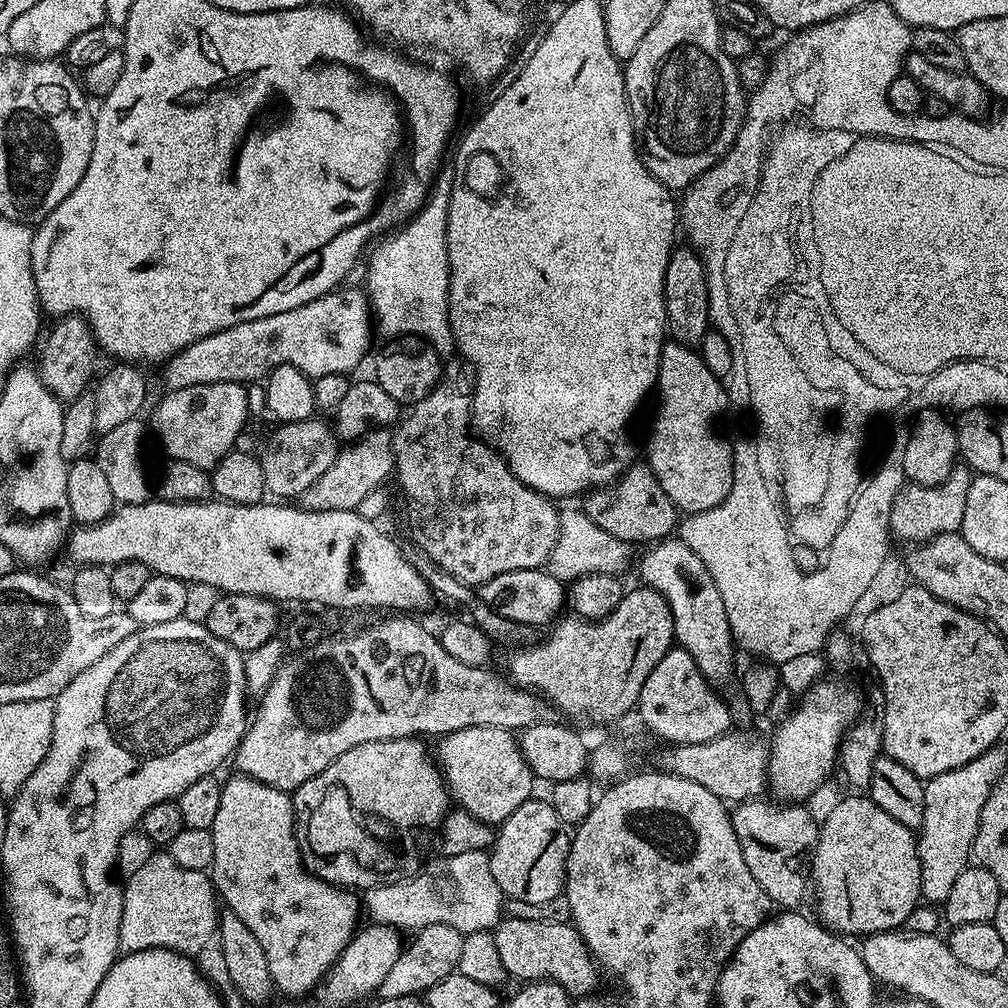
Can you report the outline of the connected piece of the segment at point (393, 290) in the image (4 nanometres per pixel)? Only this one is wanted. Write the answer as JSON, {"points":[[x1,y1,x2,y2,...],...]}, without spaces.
{"points":[[437,175,420,211,408,223,401,224,391,234,385,235,371,249,372,257,371,252,367,257,366,295,374,317,375,331,393,338,420,336,427,347,441,358,456,352,448,317,450,266,446,246,446,218,451,192,451,175]]}

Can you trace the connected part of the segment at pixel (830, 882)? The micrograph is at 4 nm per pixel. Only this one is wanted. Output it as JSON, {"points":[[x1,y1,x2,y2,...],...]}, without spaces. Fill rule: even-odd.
{"points":[[848,794,845,800,840,800,828,812,828,817,825,820,821,819,818,824,818,831,816,834,816,843,811,849,812,855,812,876,810,872,810,888,816,891,816,912,819,923,827,928,833,934,839,934,844,938,863,938,866,936,873,936,875,932,890,932,899,929,901,926,907,925,910,914,921,903,922,897,920,895,920,859,916,853,917,837,909,828,902,826,900,822,890,818,888,814,872,799,864,794]]}

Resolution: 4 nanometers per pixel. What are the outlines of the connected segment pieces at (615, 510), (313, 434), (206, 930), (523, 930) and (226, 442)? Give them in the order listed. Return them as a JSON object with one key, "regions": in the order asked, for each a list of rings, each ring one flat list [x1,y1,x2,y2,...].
{"regions":[[[646,462,632,463,619,480,613,480,603,488,589,491,583,500,582,510,586,518,590,518,590,522,595,522,602,530,606,530,606,534,614,534,614,538,626,542,629,546,651,546,669,539,678,528,678,510,674,502,666,498,662,482,658,482,654,470]],[[318,418,281,423,278,428,265,442,264,452,259,453,262,474,266,474,266,486,271,495,276,495,273,497,298,498,310,486,314,486,314,482,322,478,330,466,336,464,336,457,342,448,335,431,329,425,327,428]],[[158,858,147,860,141,869,125,879,123,890,123,916,119,927,119,942,125,953,141,952,152,948,170,949,189,958,201,952,207,940,219,929,218,896,211,877,202,871,182,870,171,862,158,867]],[[508,916,500,921,494,929,498,955,502,958,502,966,509,977,517,976,520,982,535,982,537,980,552,980,568,992,572,998,588,998,596,988,596,972,598,965,592,959,580,932,571,924,543,924,530,922]],[[218,382,202,386,186,386,164,394,150,428,156,431,165,457,185,460,190,466,210,470,227,452,237,447,236,439,250,419,245,385]]]}

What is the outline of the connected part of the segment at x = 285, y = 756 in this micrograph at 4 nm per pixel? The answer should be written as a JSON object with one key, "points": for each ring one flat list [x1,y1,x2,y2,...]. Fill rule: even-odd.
{"points":[[396,614,391,618,393,620,384,620,381,624,360,628,357,632,350,633,349,636,332,636,329,640,328,637,322,638,312,647,304,649,303,652,289,655,283,661,268,688,259,697,259,700,261,699,260,705,254,708,254,715,251,717,248,730,244,733,244,737,240,740,240,746,234,753,234,761,236,760,237,766,240,767,237,769,243,775,249,776,250,779,256,780,260,784,274,786,278,790,291,794,298,786,302,786,302,782,310,782,310,778,314,778,314,774,322,774,322,770,326,770,326,766,330,766,330,762,334,762,342,754,346,754,346,750,354,750,354,746,358,746,362,742,401,740,407,736,439,738,447,736,449,732,454,730,466,730,470,726,494,726,516,734,530,726,557,723,557,709,553,708,544,697,537,696,535,692,527,688,517,688,507,679,504,681,495,676,494,673,488,672,487,667,466,666,466,662,458,662,458,658,454,658,454,654,446,651,441,637,437,633,436,637,434,633,427,632,418,621,414,620,416,618,409,618,404,614]]}

